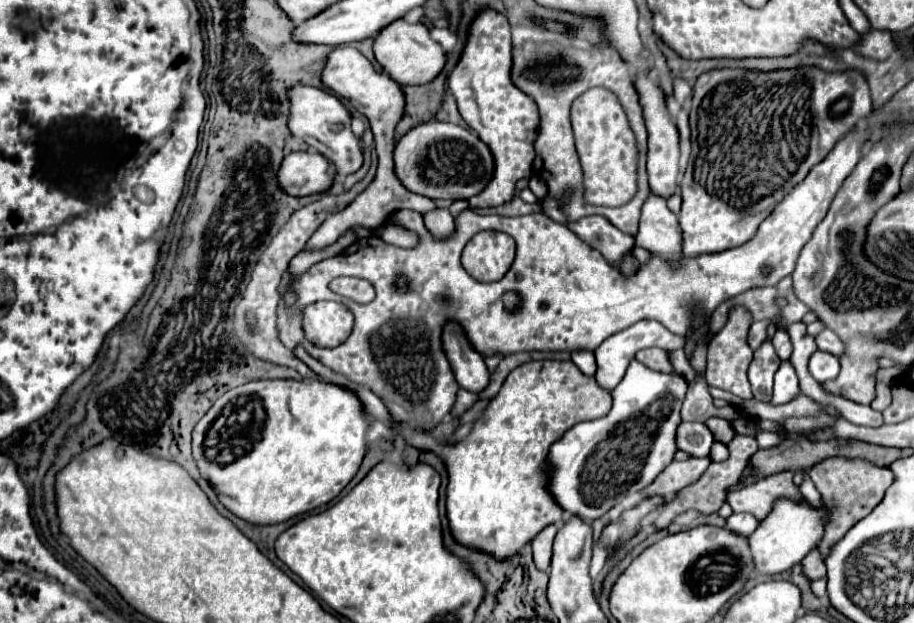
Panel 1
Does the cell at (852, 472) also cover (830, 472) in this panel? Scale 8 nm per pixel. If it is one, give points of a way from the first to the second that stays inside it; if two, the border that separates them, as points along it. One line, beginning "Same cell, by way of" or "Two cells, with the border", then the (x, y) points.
Same cell, by way of (841, 471)

